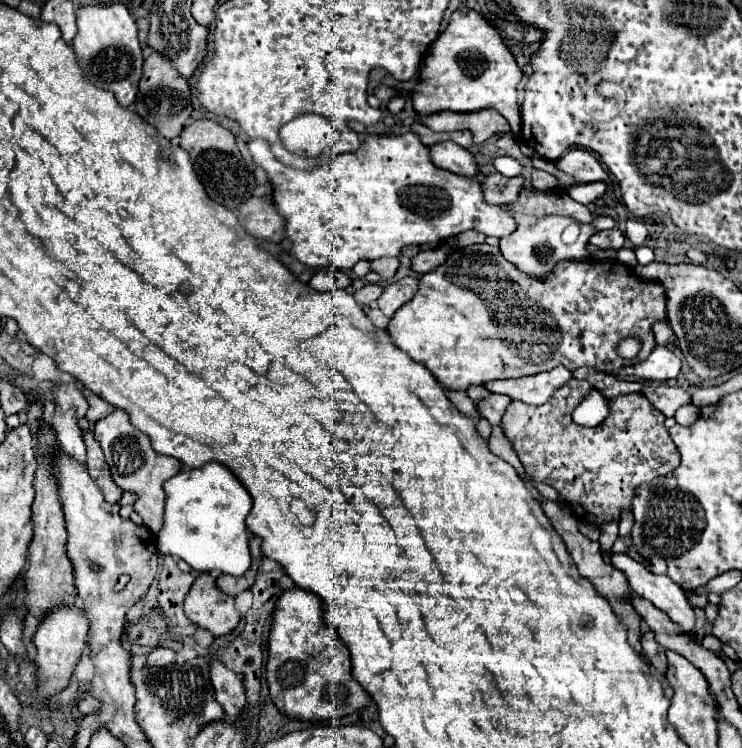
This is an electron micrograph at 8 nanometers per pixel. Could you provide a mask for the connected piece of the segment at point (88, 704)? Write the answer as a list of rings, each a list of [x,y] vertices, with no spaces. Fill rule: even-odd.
[[[92,696],[80,700],[78,703],[78,709],[84,715],[97,713],[100,710],[100,708],[101,703]]]

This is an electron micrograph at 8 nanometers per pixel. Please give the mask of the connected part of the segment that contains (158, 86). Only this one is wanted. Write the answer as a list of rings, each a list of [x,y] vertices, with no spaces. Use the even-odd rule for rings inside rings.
[[[152,53],[144,61],[144,75],[140,79],[140,91],[138,91],[134,109],[144,121],[154,125],[162,133],[162,137],[166,137],[166,139],[178,137],[192,113],[188,79],[182,77],[180,73],[176,73],[174,65],[170,65],[170,61],[166,61],[166,57],[162,57],[160,53]]]

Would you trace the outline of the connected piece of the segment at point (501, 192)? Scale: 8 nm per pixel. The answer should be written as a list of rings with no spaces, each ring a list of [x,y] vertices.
[[[490,173],[484,183],[482,183],[482,189],[484,189],[484,195],[488,197],[486,201],[492,205],[506,205],[506,203],[514,203],[518,199],[518,193],[522,191],[524,187],[524,177],[518,175],[518,177],[504,177],[502,173]]]

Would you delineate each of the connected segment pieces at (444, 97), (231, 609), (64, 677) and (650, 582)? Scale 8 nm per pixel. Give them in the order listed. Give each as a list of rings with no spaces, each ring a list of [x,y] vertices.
[[[460,7],[450,15],[448,27],[438,35],[424,57],[420,79],[420,85],[414,89],[414,109],[420,119],[444,109],[470,113],[492,107],[502,113],[514,133],[520,135],[520,105],[516,87],[522,79],[522,69],[498,29],[482,13]]]
[[[208,573],[196,577],[186,595],[184,611],[194,625],[208,629],[214,639],[232,633],[242,617],[234,605],[234,597],[222,593]]]
[[[70,607],[70,609],[54,609],[46,613],[46,617],[40,621],[38,631],[34,635],[36,645],[36,665],[38,665],[38,679],[40,679],[40,695],[52,697],[56,691],[62,691],[68,685],[68,679],[86,647],[90,621],[86,619],[86,613],[82,607]]]
[[[614,553],[612,565],[626,575],[630,587],[638,597],[654,603],[658,609],[668,613],[668,617],[684,631],[694,629],[694,609],[688,605],[686,593],[678,589],[674,581],[664,575],[650,573],[626,553]]]

